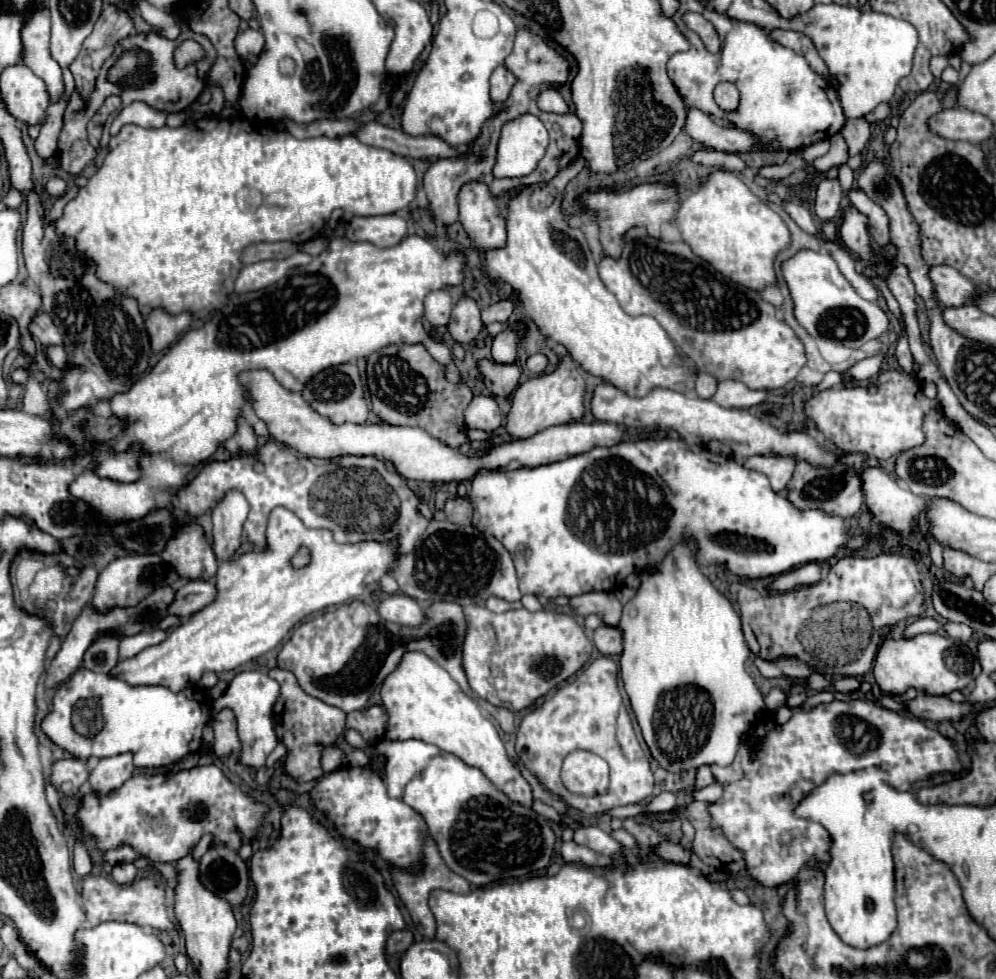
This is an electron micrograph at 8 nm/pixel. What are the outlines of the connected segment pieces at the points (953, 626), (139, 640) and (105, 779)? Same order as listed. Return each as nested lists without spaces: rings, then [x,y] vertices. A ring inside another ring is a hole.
[[[948,622],[942,626],[946,630],[946,634],[954,640],[960,640],[960,642],[968,642],[972,638],[973,630],[962,623]]]
[[[164,630],[140,632],[140,634],[134,634],[134,636],[124,636],[124,638],[120,640],[120,660],[136,656],[136,654],[142,652],[144,648],[154,646],[154,644],[160,644],[164,638],[166,638],[166,632],[164,632]]]
[[[118,754],[110,758],[102,758],[96,768],[90,772],[90,786],[94,792],[110,792],[114,788],[120,788],[132,774],[136,766],[132,762],[132,754]]]

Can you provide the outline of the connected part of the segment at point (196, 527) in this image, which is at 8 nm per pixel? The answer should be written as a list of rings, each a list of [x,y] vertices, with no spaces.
[[[184,520],[186,526],[168,542],[162,558],[184,580],[212,580],[218,570],[212,542],[196,520]]]

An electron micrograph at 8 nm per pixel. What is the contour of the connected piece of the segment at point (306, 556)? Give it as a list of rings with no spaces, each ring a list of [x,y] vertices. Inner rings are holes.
[[[302,546],[296,554],[294,554],[294,558],[292,558],[292,566],[294,568],[304,568],[304,566],[308,566],[310,564],[310,550],[306,548],[306,546]]]

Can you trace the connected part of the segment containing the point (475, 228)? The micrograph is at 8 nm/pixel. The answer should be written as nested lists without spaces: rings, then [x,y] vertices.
[[[466,182],[458,192],[460,222],[472,244],[484,252],[506,242],[506,222],[494,204],[494,196],[484,182]]]

